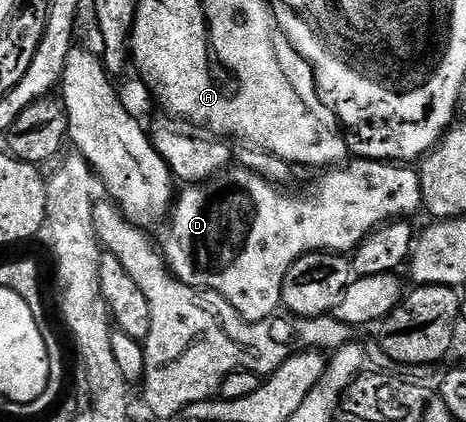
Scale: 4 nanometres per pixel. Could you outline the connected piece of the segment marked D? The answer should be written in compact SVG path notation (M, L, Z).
M352 158L320 175L323 176L308 189L307 199L294 199L284 188L238 165L220 171L206 183L184 186L174 200L163 247L161 243L161 254L171 268L171 274L190 287L217 291L233 305L233 309L237 309L242 319L259 323L262 319L271 319L276 314L274 311L280 310L285 273L289 273L301 256L314 251L354 252L376 227L406 220L411 217L407 215L415 215L423 207L419 173L411 165Z

